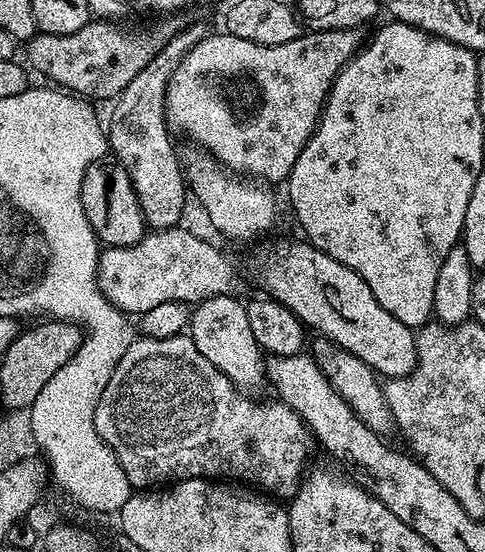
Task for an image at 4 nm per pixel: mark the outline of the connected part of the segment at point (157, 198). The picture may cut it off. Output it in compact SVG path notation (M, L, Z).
M200 24L177 30L159 51L153 53L150 62L130 80L129 86L123 89L113 103L115 106L110 114L110 122L106 124L109 149L127 171L144 210L145 223L155 231L177 227L188 199L182 162L178 160L170 138L164 106L165 90L179 63L205 35L206 29Z

